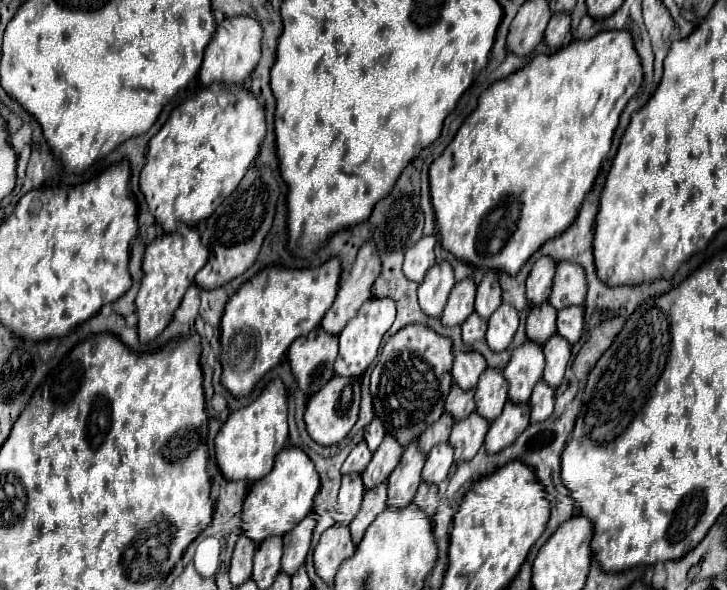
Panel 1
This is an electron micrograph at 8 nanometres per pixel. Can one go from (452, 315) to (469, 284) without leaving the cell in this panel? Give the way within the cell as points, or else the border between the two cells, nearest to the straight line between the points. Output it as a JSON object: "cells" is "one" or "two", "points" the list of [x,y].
{"cells":"one","points":[[460,314]]}

